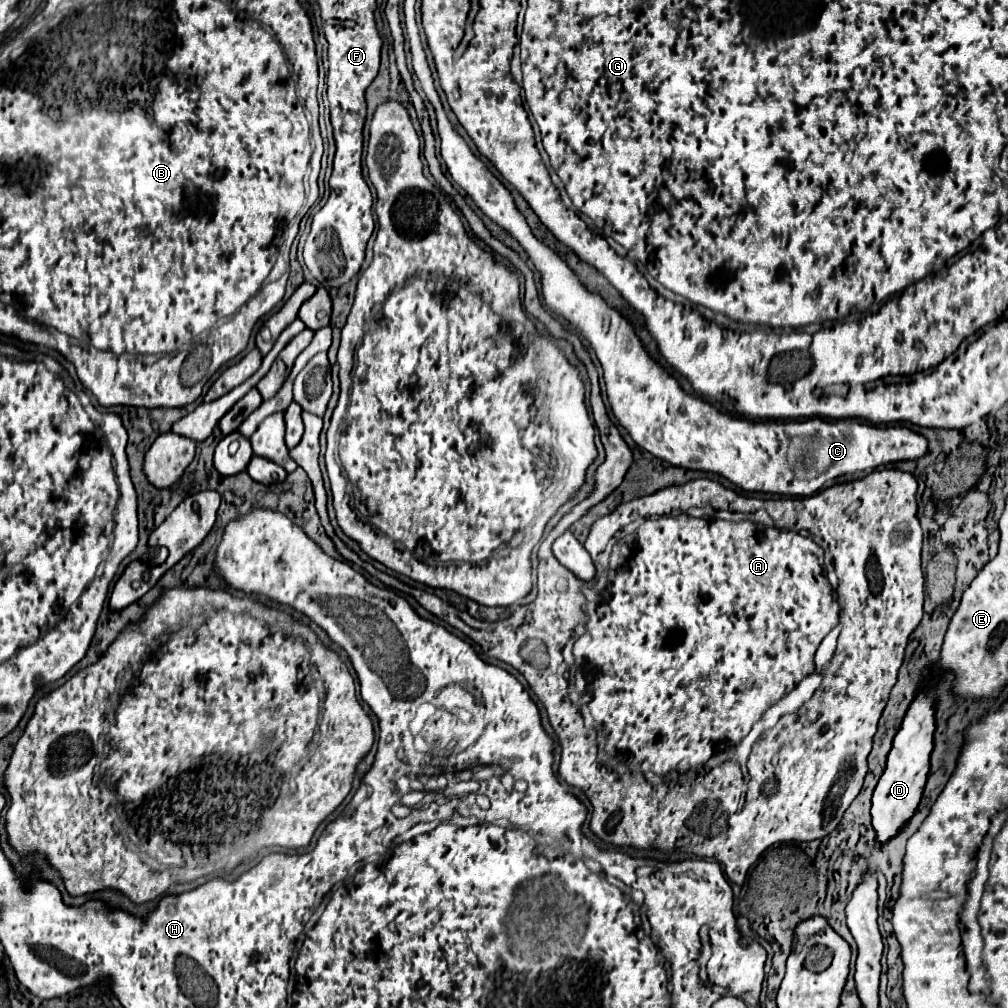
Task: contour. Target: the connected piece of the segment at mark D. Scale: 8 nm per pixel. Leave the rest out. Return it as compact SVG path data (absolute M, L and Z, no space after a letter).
M920 690L912 702L910 712L906 714L902 728L898 730L892 750L888 754L888 764L874 788L872 796L872 826L876 830L876 842L884 844L904 828L904 824L916 812L922 798L922 788L930 770L930 752L932 752L932 734L934 734L934 708L928 690Z

